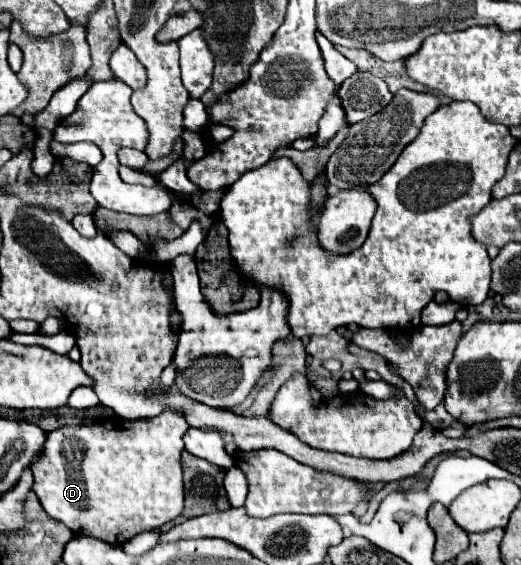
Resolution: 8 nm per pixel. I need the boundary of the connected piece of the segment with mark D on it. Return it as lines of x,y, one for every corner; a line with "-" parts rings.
165,410
155,418
141,418
141,420
123,420
123,418
109,418
109,420
101,420
95,422
91,426
63,426
57,428
53,432
47,434
45,440
45,452
43,456
33,464
33,490
39,496
39,500
43,502
45,512
63,522
75,536
91,536
97,538
101,542
113,544
113,546
123,546
123,542
131,540
135,534
141,534
143,530
153,530
153,528
161,528
165,522
171,522
173,518
177,518
183,510
183,476
181,476
181,452
183,452
183,434
187,432
189,424
185,422
181,412
173,412
173,410

